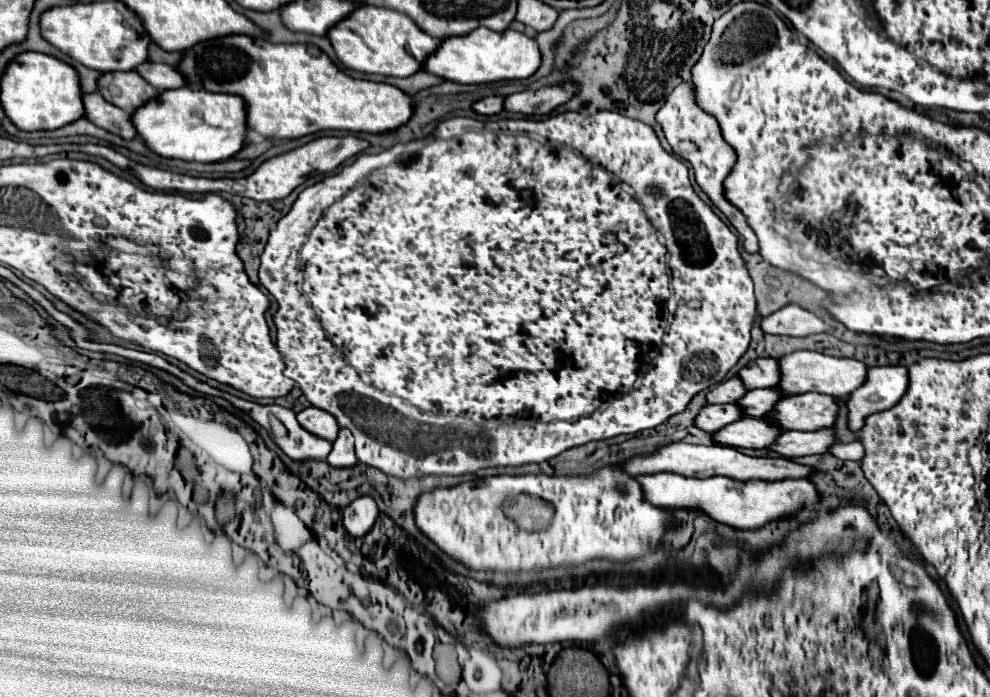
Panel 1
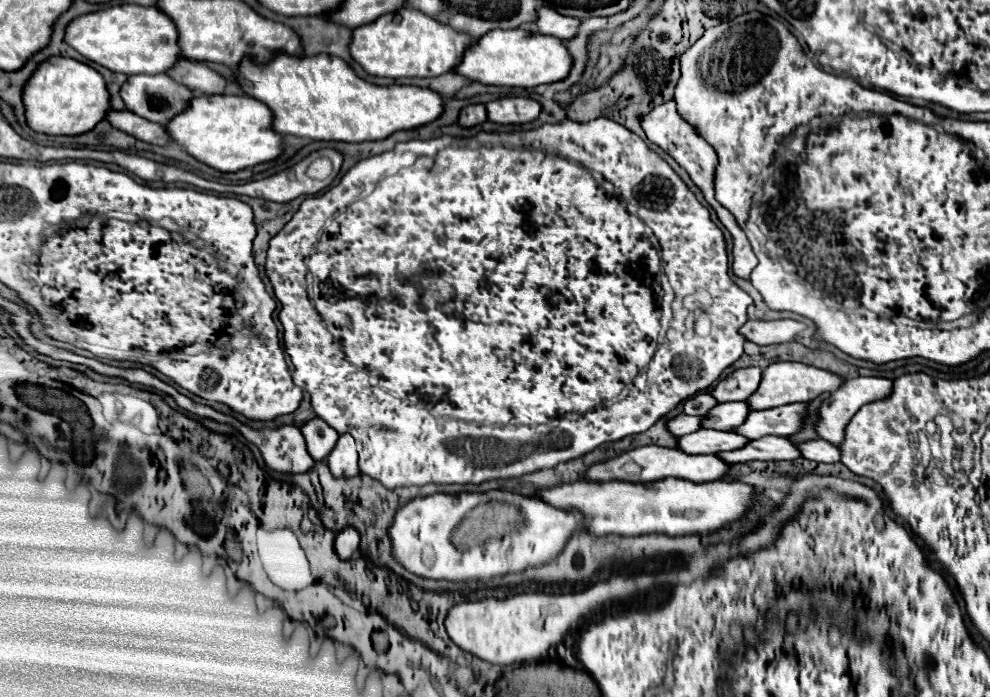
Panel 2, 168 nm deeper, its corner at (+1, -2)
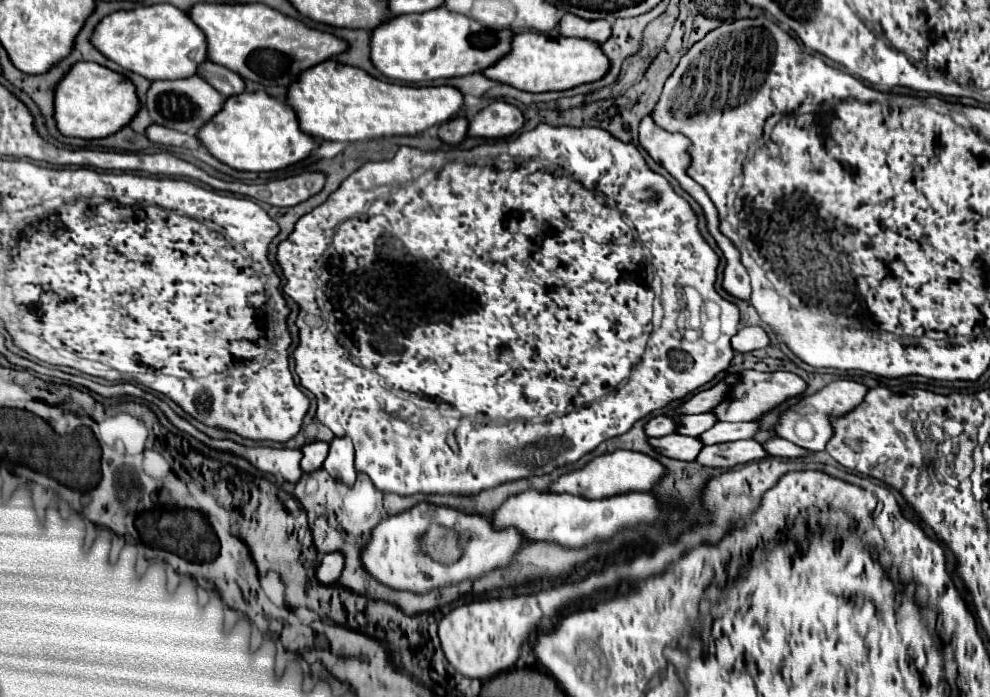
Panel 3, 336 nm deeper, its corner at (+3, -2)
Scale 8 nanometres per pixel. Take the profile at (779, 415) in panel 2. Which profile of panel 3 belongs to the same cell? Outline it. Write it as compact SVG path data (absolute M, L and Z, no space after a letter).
M758 421L750 423L722 423L714 425L714 429L708 429L702 433L704 445L714 445L714 443L728 443L728 441L738 441L738 439L752 439L760 431Z

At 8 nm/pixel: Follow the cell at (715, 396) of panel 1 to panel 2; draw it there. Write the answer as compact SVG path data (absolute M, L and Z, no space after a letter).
M698 393L696 397L690 397L686 403L684 403L684 413L686 415L692 415L692 413L708 413L708 409L712 409L716 405L716 399L710 395L710 393Z

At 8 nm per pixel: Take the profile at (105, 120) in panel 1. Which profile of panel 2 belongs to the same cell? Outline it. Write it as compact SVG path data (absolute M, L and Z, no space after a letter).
M110 111L106 119L116 129L120 129L120 131L124 131L124 133L140 139L140 141L146 141L146 143L152 143L152 145L166 145L170 141L164 125L146 121L146 119L130 113L130 111Z

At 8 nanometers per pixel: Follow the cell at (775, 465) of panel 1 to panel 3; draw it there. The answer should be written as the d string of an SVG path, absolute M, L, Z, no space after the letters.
M614 451L600 457L594 457L582 469L562 475L550 489L554 493L578 493L580 497L610 497L610 493L628 493L628 491L650 491L668 469L654 457L640 453L640 451Z

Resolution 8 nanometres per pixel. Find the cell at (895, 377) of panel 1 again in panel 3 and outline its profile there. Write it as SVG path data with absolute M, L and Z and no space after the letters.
M852 379L832 381L824 389L816 391L814 395L804 397L792 409L788 409L780 417L780 425L776 427L776 433L778 433L778 437L782 437L786 441L792 441L792 443L796 443L800 447L806 447L810 451L824 451L826 443L834 435L832 417L842 417L844 413L850 413L854 407L858 407L862 403L866 393L868 393L868 387L862 385L862 383L856 383Z

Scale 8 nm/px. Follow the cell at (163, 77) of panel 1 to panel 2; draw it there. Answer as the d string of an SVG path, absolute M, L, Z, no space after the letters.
M180 59L170 71L168 75L172 79L176 79L178 83L184 83L186 87L194 89L194 91L202 91L202 93L224 93L226 89L226 79L222 75L218 75L216 71L212 71L210 67L196 63L196 61L188 61L188 59Z

